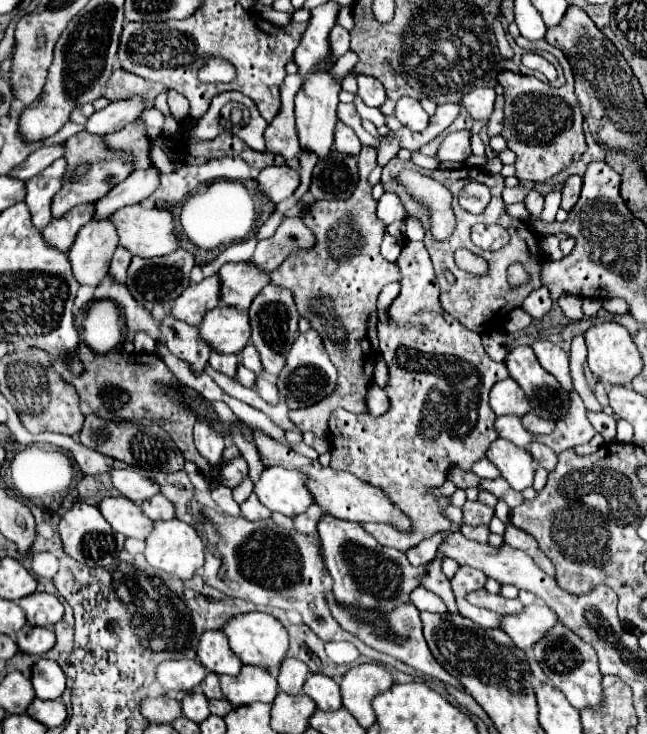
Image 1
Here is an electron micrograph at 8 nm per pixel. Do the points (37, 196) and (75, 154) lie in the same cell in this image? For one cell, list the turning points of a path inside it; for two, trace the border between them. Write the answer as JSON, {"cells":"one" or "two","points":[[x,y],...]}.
{"cells":"two","points":[[64,157],[66,159],[66,162],[68,163],[68,176]]}

